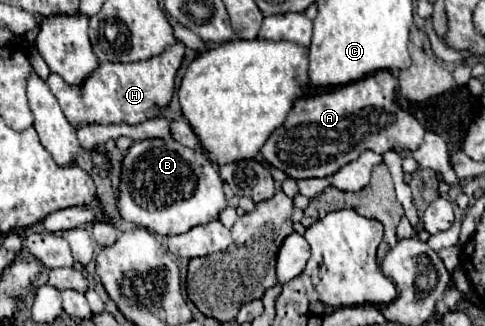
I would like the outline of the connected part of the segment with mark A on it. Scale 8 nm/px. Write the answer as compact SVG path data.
M382 69L360 81L336 87L328 93L314 95L314 97L300 97L294 101L286 121L268 137L268 141L264 143L260 153L272 167L282 169L288 177L310 179L310 177L334 175L340 167L354 161L366 149L376 151L376 153L386 153L390 149L416 151L422 145L424 127L414 121L414 115L410 115L398 107L398 103L394 101L396 85L398 85L398 79L390 71Z

